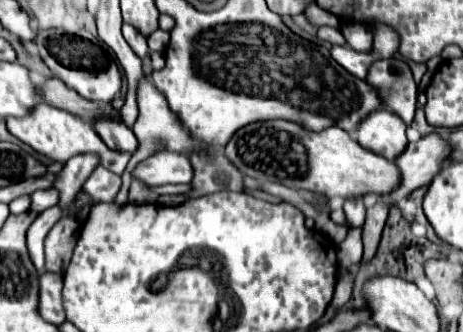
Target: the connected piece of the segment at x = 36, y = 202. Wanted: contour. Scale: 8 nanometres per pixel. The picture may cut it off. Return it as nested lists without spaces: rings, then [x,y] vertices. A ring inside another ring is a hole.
[[[43,189],[43,191],[35,191],[33,195],[31,195],[31,209],[33,211],[37,211],[37,213],[41,213],[41,211],[45,211],[45,209],[49,209],[49,207],[53,207],[53,205],[57,205],[59,203],[59,191],[57,189]]]

